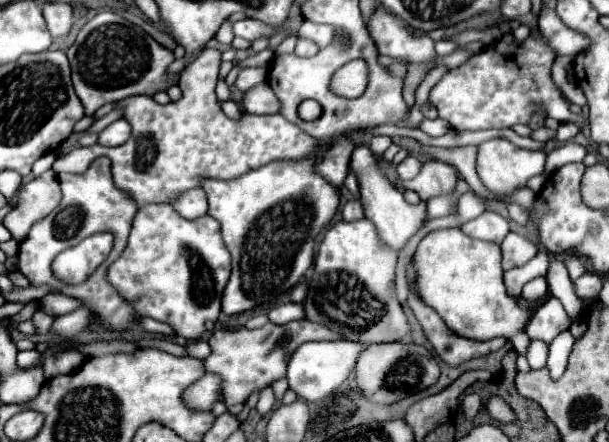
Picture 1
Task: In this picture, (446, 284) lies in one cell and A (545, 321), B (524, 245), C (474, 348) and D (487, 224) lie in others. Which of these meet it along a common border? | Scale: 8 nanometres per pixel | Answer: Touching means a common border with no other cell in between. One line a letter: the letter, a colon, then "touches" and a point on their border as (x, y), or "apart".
A: touches (527, 323)
B: touches (501, 258)
C: touches (441, 316)
D: touches (478, 238)

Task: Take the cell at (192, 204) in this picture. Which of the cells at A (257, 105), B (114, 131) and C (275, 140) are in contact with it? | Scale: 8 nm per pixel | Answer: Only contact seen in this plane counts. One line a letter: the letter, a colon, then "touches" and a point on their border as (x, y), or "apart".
A: apart
B: apart
C: touches (182, 192)

